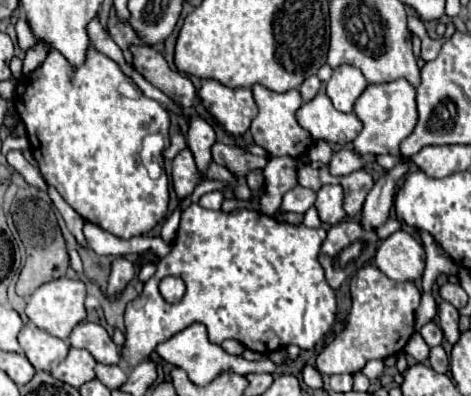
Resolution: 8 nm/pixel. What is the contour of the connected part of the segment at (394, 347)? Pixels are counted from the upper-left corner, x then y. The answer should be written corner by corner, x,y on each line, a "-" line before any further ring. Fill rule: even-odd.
365,265
351,277
349,289
353,305
347,317
347,327
317,355
317,369
325,375
355,373
369,359
385,359
389,355
397,355
415,331
413,315
419,307
421,293
411,281
391,281
375,265

